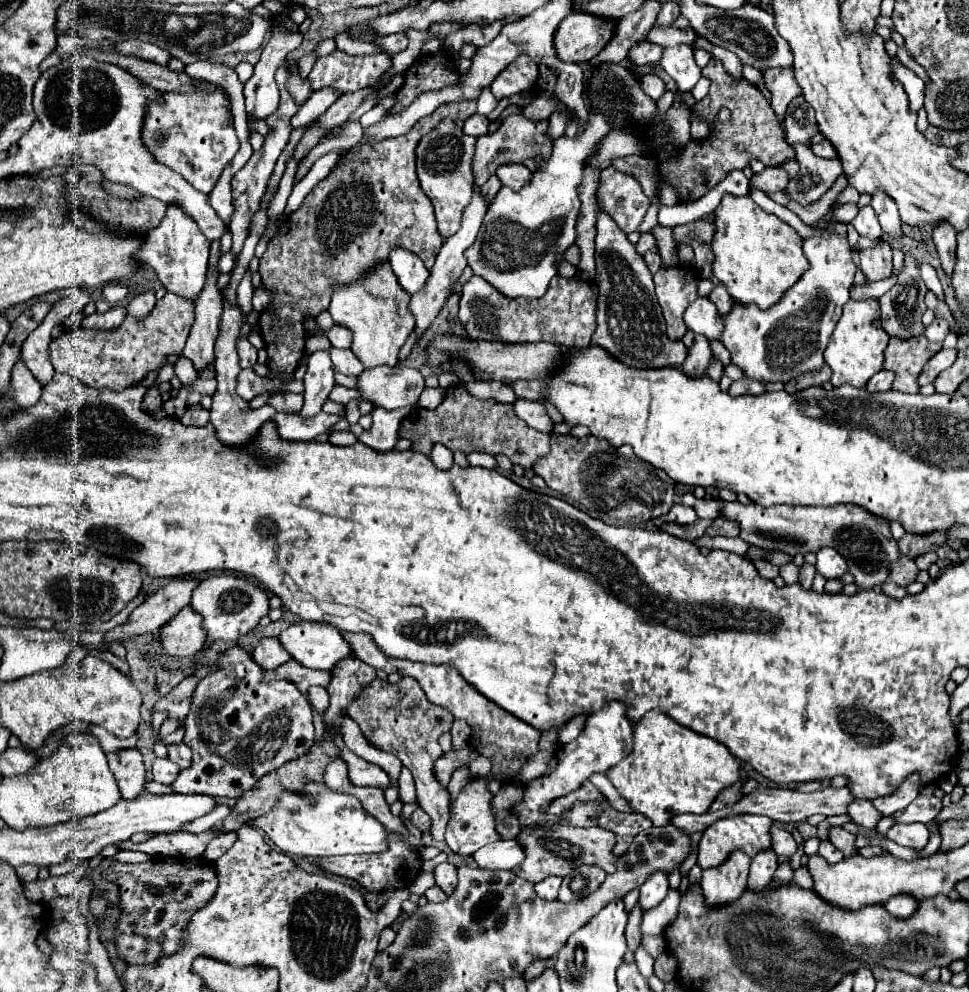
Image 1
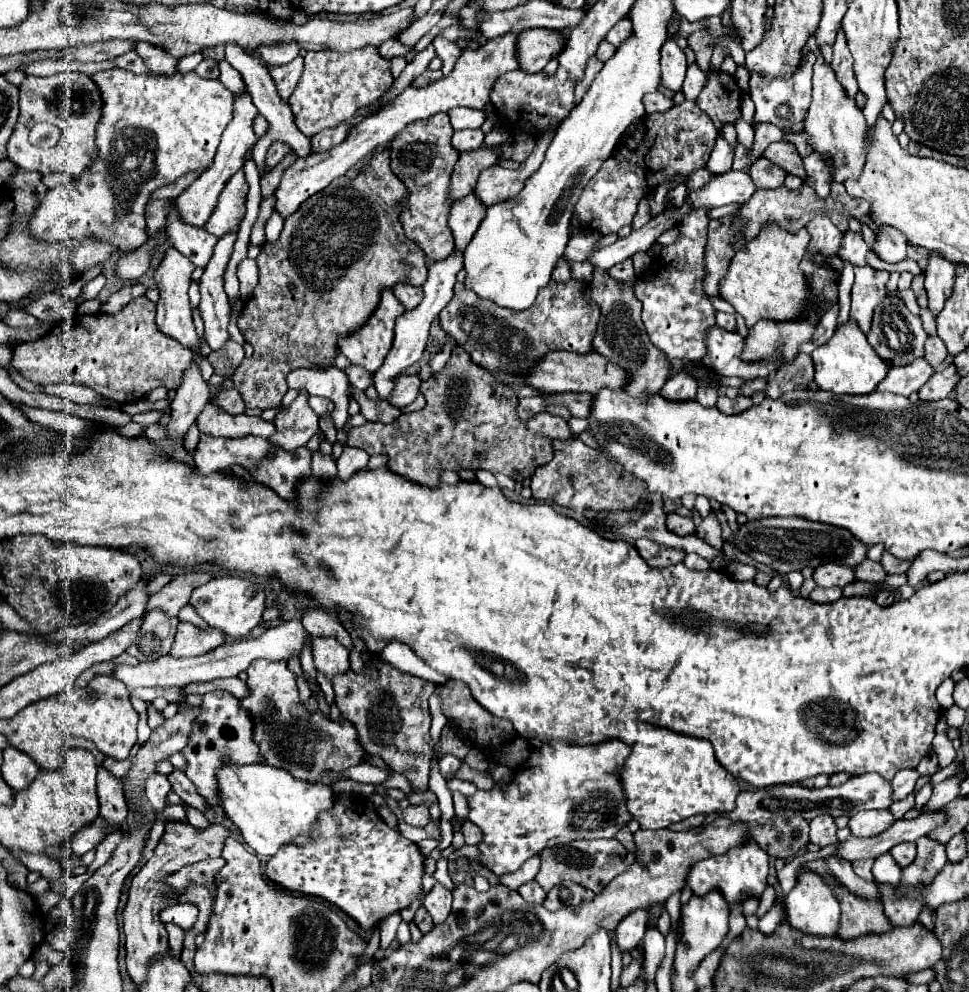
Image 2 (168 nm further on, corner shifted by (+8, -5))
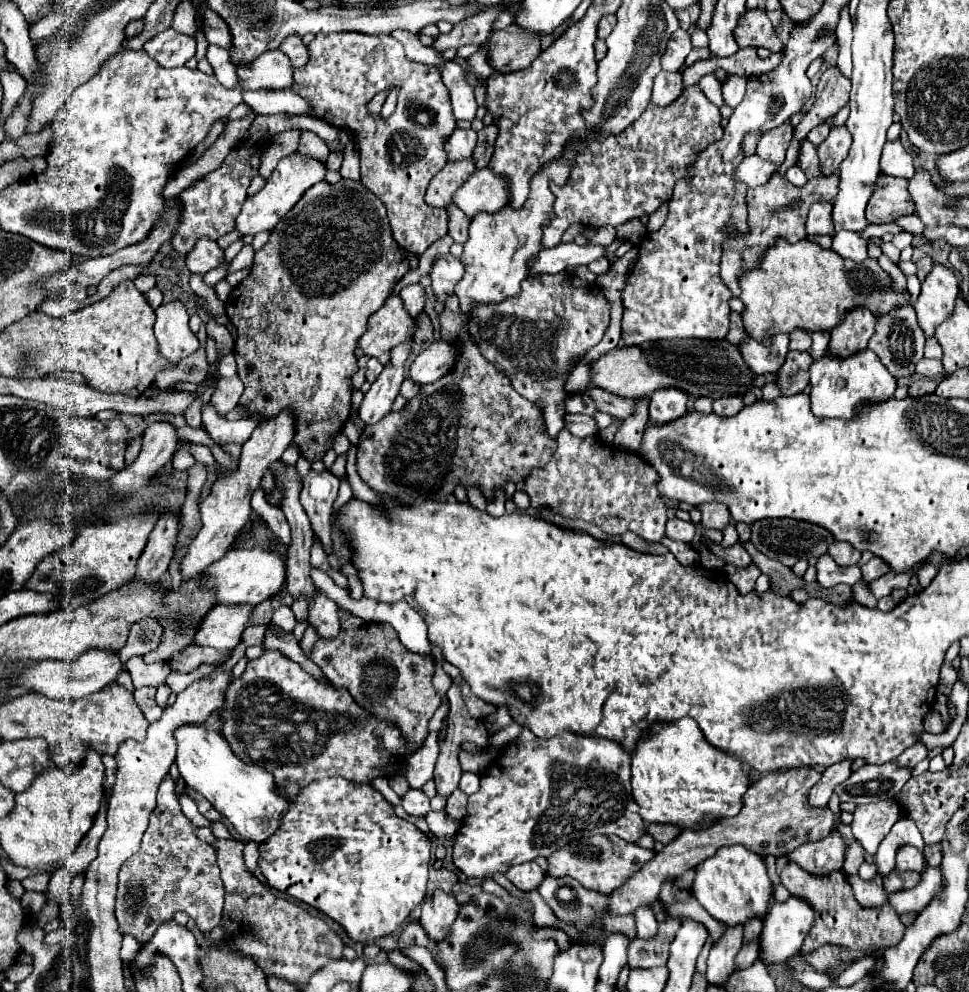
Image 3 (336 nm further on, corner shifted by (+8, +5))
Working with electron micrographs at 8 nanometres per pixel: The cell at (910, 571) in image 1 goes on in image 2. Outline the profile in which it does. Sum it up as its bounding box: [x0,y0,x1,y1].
[854,559,886,583]

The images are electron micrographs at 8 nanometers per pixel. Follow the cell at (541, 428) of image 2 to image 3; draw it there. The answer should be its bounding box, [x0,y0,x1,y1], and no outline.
[564,413,598,437]

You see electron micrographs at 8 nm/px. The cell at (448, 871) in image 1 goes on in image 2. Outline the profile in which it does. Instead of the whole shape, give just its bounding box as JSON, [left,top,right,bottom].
[422,883,452,925]

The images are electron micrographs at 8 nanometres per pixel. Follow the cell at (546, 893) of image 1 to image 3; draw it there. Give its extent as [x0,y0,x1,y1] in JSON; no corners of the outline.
[506,863,546,891]

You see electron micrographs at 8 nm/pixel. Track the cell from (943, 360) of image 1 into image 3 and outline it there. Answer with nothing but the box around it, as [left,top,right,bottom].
[916,359,942,377]

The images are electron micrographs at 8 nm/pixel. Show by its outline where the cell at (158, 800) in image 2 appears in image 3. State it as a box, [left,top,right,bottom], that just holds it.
[116,773,224,943]

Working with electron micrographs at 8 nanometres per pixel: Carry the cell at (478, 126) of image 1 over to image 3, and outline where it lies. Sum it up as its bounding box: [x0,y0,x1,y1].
[446,129,476,161]

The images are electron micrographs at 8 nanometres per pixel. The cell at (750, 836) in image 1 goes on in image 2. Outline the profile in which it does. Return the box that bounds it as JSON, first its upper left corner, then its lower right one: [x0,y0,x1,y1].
[686,841,768,905]

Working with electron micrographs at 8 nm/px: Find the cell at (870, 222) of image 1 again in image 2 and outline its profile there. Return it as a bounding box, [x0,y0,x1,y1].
[838,231,868,265]

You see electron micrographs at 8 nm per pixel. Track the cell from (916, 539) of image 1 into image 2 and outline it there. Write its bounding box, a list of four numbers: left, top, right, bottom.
[880,553,912,575]

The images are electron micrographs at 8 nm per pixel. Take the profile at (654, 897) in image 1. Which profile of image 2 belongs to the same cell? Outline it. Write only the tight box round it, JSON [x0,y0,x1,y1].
[616,909,646,953]

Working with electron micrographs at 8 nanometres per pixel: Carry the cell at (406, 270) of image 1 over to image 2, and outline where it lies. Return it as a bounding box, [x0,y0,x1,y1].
[394,285,422,311]

